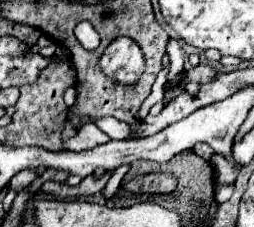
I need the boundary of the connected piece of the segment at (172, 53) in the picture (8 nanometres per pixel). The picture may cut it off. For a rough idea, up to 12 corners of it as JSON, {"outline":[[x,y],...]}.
{"outline":[[169,39],[166,50],[170,60],[167,78],[184,71],[185,53],[178,40]]}

